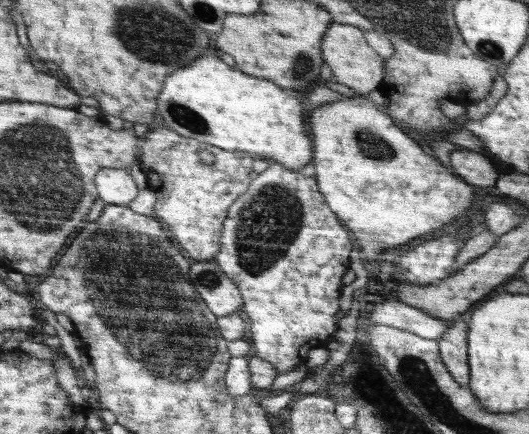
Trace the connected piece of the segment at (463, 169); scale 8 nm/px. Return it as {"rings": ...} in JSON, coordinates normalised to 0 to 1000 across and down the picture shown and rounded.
{"rings":[[[875,341],[856,348],[849,366],[862,401],[894,429],[917,433],[938,426],[945,406],[930,366],[917,355]]]}

